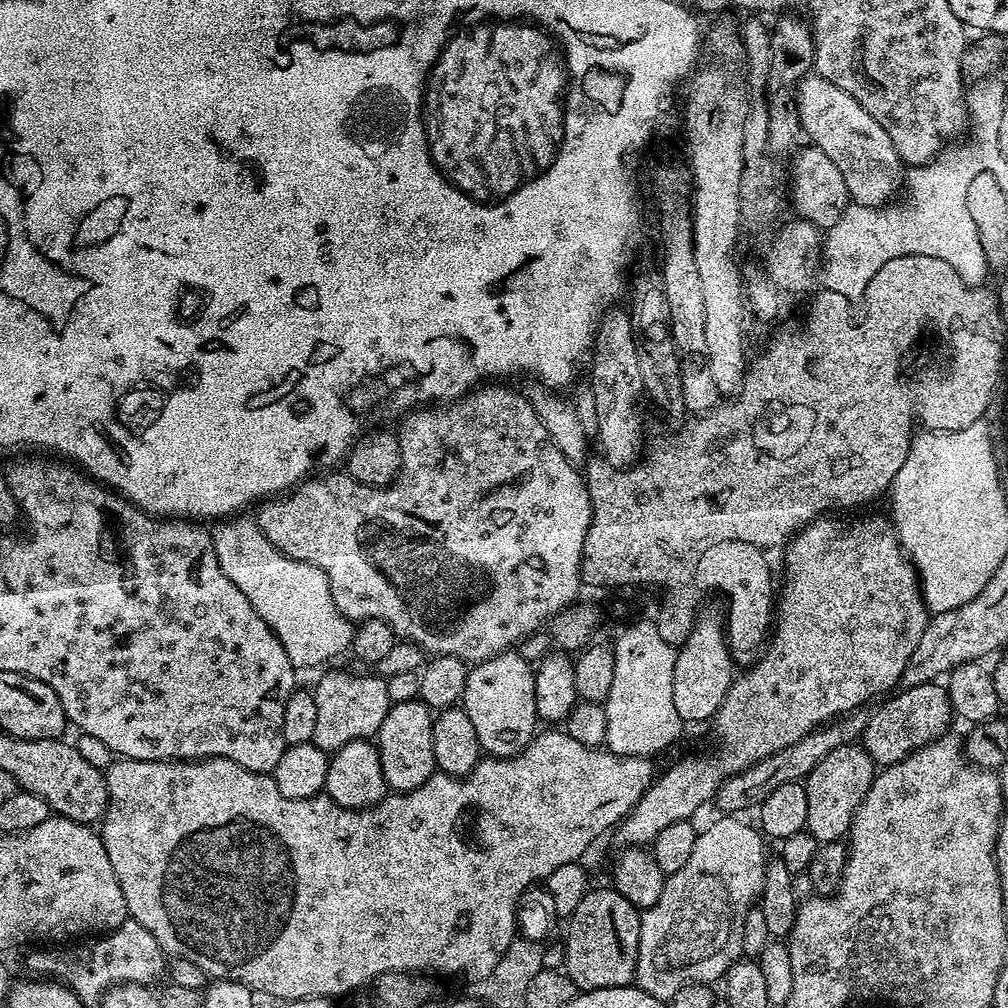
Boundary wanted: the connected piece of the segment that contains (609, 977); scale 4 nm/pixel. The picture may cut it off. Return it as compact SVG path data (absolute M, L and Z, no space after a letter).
M612 886L593 887L578 902L578 910L567 917L568 937L562 940L564 945L563 971L567 972L580 992L593 992L607 988L626 988L636 979L636 959L638 958L638 934L640 933L641 913L630 902L616 892Z

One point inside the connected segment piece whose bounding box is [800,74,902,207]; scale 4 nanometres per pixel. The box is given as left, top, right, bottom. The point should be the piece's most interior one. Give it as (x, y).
(871, 169)

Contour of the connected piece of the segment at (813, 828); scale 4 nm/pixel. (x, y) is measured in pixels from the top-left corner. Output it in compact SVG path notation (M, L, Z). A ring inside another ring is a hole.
M856 742L830 750L830 754L826 754L826 758L822 758L822 762L810 770L803 781L806 790L806 830L817 845L834 844L847 837L854 814L866 798L866 790L870 790L877 771L878 765L870 758L868 751Z

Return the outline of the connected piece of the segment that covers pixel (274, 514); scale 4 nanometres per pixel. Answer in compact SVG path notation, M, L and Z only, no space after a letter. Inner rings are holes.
M480 386L461 396L458 400L445 403L443 406L421 406L405 415L402 423L404 425L398 428L398 439L400 442L400 472L391 484L377 486L374 484L364 484L360 480L356 480L350 475L340 470L332 470L329 476L313 475L311 478L301 480L295 488L291 489L287 494L281 495L279 498L268 498L263 501L255 509L254 519L256 525L262 530L262 534L266 534L268 541L276 547L282 554L286 554L295 560L302 562L310 562L314 566L318 566L318 570L322 570L328 576L330 582L330 594L334 598L334 606L338 606L340 613L348 620L359 622L362 620L381 620L386 622L396 633L401 641L412 641L425 654L432 656L453 656L459 660L467 662L469 665L480 663L481 660L489 660L498 655L499 652L507 652L515 649L517 645L523 641L525 636L531 636L539 633L549 623L552 617L559 615L565 608L569 608L577 603L580 588L582 589L582 581L580 579L580 563L582 562L582 550L586 542L586 534L588 528L592 524L592 503L590 502L590 494L588 493L588 485L585 477L569 462L566 454L562 454L562 450L558 450L558 446L554 446L554 442L550 438L550 434L546 430L546 426L542 426L542 422L538 418L538 414L534 410L531 399L527 395L519 396L512 388L492 388L496 386Z

